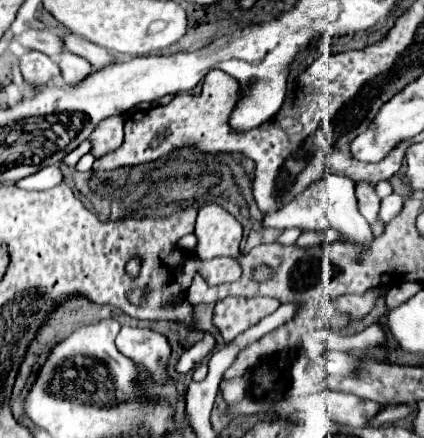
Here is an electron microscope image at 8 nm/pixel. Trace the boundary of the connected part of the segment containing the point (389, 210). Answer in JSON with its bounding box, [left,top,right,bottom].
[378,193,402,225]

